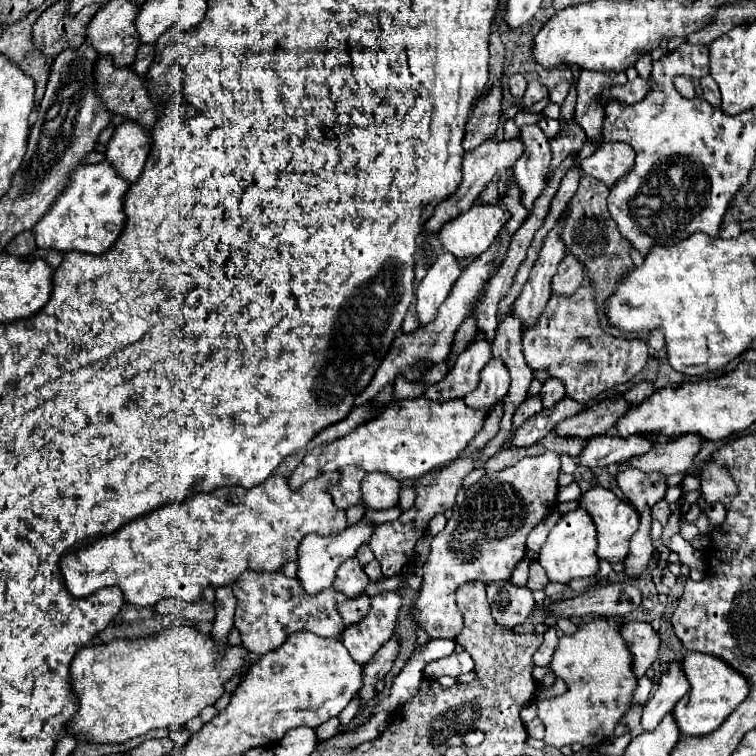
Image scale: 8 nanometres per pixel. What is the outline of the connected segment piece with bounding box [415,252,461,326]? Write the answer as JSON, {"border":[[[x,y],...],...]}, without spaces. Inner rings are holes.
{"border":[[[441,252],[435,264],[429,266],[427,276],[417,288],[415,312],[417,312],[419,326],[427,326],[429,322],[433,322],[439,306],[445,302],[445,298],[453,290],[453,284],[457,282],[459,274],[461,274],[461,268],[457,258],[453,258],[453,254]]]}

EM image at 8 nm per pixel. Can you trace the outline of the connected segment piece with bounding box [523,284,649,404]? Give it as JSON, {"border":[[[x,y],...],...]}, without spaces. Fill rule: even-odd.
{"border":[[[589,284],[581,286],[577,290],[577,294],[571,294],[569,298],[551,298],[547,302],[541,322],[537,326],[533,326],[533,330],[527,330],[523,334],[523,354],[525,354],[525,362],[531,370],[545,370],[551,378],[563,380],[567,398],[581,402],[581,404],[589,402],[591,398],[599,396],[601,392],[605,392],[617,384],[629,382],[633,376],[637,376],[641,372],[641,368],[645,366],[645,362],[649,358],[649,350],[643,340],[617,340],[617,338],[611,338],[605,332],[601,332],[597,308],[593,302],[593,286],[589,286]]]}

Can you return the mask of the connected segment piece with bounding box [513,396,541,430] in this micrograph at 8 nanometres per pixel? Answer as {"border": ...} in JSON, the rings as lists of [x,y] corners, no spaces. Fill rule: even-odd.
{"border":[[[539,396],[527,398],[527,400],[517,408],[517,412],[515,412],[515,416],[513,416],[513,430],[519,428],[527,418],[531,418],[531,416],[537,414],[537,412],[541,412],[541,398],[539,398]]]}

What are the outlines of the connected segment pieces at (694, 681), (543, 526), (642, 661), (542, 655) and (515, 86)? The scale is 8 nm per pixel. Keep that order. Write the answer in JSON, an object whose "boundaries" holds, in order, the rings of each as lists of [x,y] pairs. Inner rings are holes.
{"boundaries":[[[[701,652],[685,654],[685,658],[681,660],[681,668],[687,676],[691,688],[677,702],[677,706],[673,710],[675,722],[681,730],[681,734],[685,734],[685,736],[709,734],[709,732],[717,730],[717,726],[721,726],[721,722],[733,712],[733,708],[745,700],[749,682],[745,682],[745,678],[741,678],[741,674],[737,674],[737,670],[733,670],[731,666],[725,666],[725,662],[721,662],[721,658],[713,658],[711,654],[701,654]]],[[[555,510],[555,512],[551,512],[545,520],[541,520],[537,528],[533,528],[533,532],[531,532],[531,534],[529,534],[529,538],[527,538],[527,550],[529,550],[529,552],[539,554],[541,546],[545,544],[547,534],[549,534],[549,532],[551,532],[551,528],[557,524],[557,518],[559,518],[559,516],[561,516],[561,514]]],[[[627,622],[621,626],[621,634],[633,652],[633,670],[641,678],[659,658],[661,638],[647,622]]],[[[550,626],[543,636],[544,641],[533,656],[535,665],[540,667],[548,666],[550,664],[558,644],[557,632],[553,626]]],[[[513,74],[513,76],[509,78],[509,90],[511,90],[511,94],[513,94],[515,98],[521,98],[521,96],[523,96],[525,86],[527,86],[527,82],[525,82],[525,78],[523,78],[521,74]]]]}

